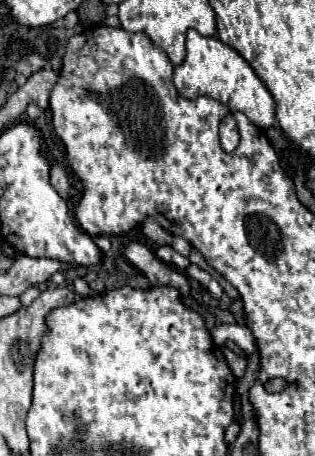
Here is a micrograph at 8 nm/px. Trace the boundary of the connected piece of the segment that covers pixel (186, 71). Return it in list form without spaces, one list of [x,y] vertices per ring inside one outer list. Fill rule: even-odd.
[[[194,29],[188,31],[186,59],[174,69],[174,85],[186,99],[204,95],[224,103],[232,113],[242,111],[258,129],[268,129],[264,125],[274,125],[274,99],[270,103],[270,91],[258,79],[254,69],[242,59],[242,55],[224,45],[218,37],[204,37]]]

